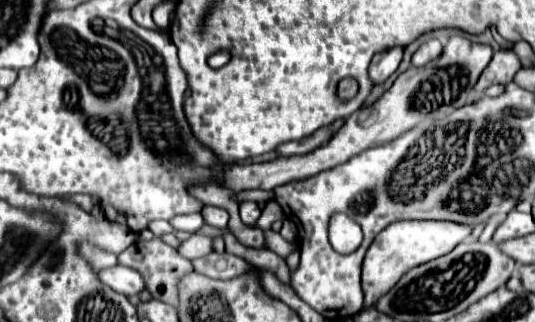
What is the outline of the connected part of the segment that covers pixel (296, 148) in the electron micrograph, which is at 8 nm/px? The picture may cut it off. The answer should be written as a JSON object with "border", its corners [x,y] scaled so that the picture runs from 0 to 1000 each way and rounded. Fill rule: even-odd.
{"border":[[[641,370],[626,376],[626,388],[615,388],[611,401],[596,401],[596,413],[589,413],[589,419],[581,419],[581,425],[570,425],[570,432],[563,432],[563,438],[529,444],[529,450],[521,450],[521,457],[514,463],[514,475],[518,475],[521,488],[574,481],[574,475],[581,475],[585,463],[593,463],[596,450],[604,450],[604,444],[622,419],[622,407],[630,407],[637,388],[641,388]]]}

